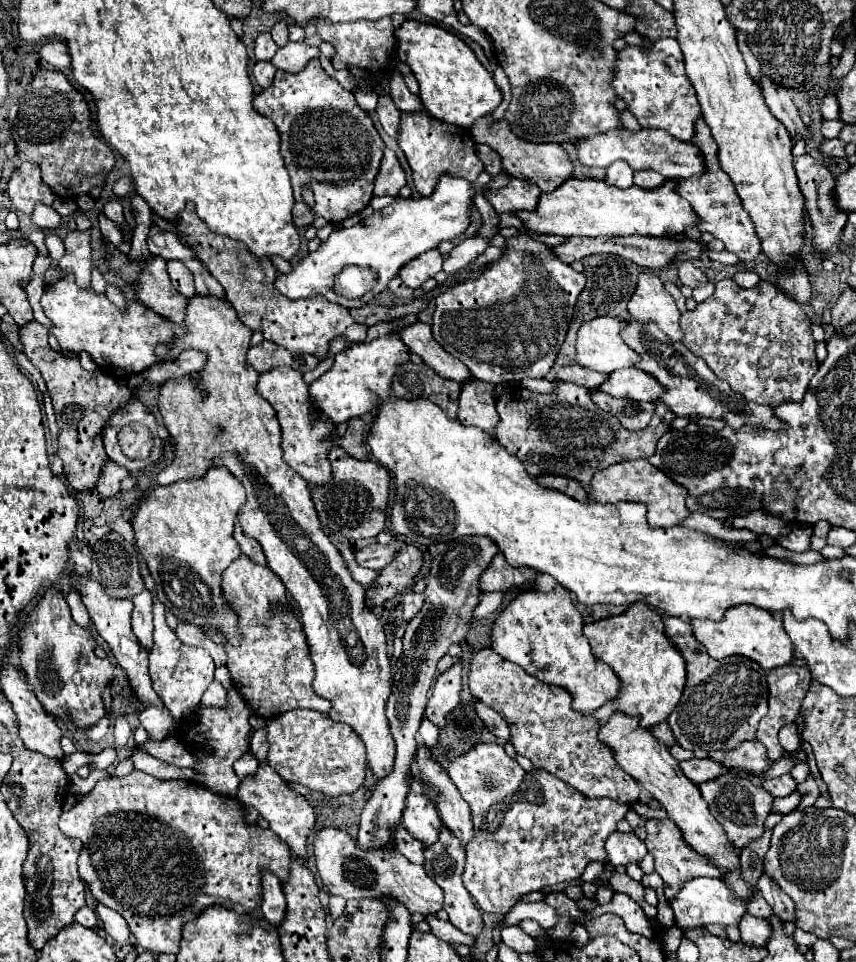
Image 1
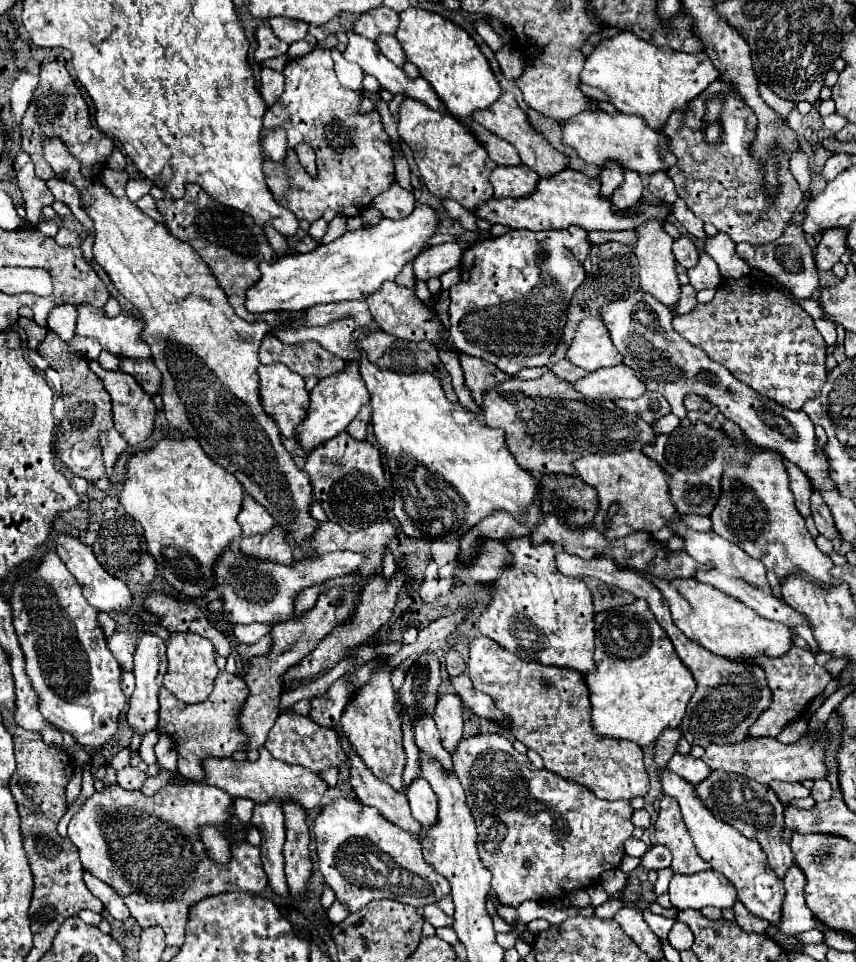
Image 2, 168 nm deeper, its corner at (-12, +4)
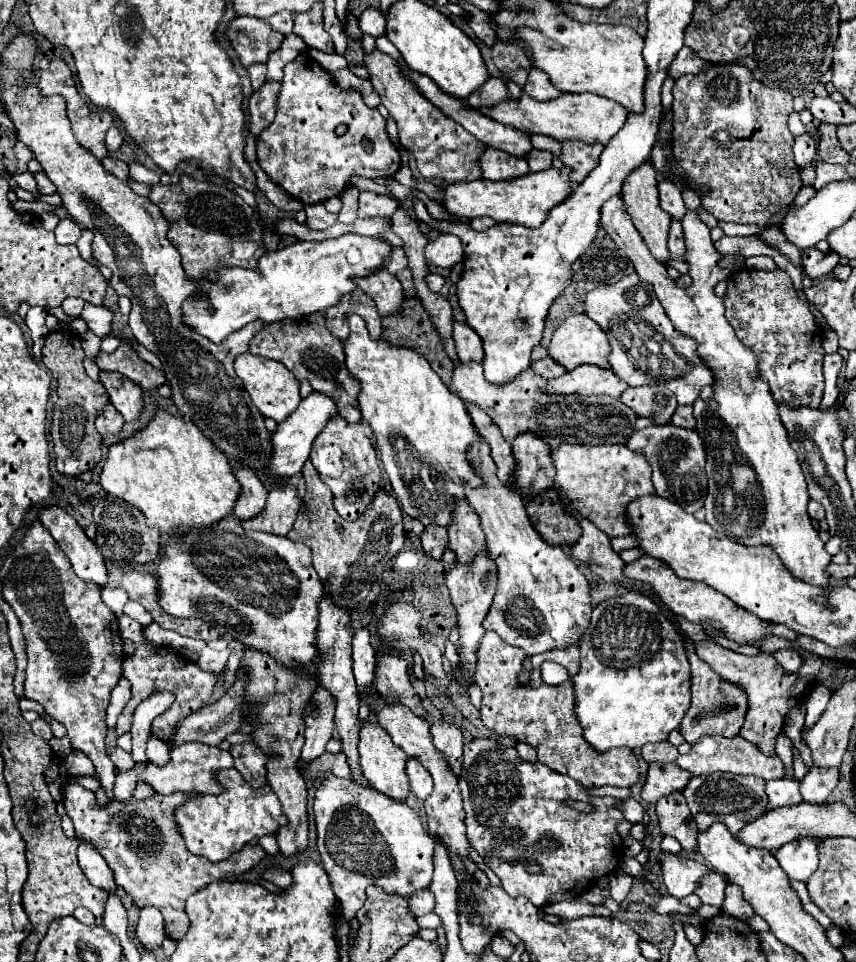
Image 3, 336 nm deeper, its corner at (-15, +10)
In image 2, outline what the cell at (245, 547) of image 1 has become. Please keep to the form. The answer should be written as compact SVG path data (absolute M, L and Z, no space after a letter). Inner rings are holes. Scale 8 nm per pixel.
M245 495L243 499L243 509L237 517L237 523L243 529L243 535L251 537L253 533L269 533L269 529L273 529L273 517L261 509L261 505L257 501L253 501L253 497Z

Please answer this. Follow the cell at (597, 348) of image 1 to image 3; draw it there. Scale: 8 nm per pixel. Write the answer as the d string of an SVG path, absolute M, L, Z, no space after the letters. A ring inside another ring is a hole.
M584 313L568 317L554 331L548 345L548 357L568 371L586 363L610 369L608 353L610 345L606 333Z

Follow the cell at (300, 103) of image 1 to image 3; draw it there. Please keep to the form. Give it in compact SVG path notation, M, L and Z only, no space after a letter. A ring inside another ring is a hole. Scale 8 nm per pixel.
M298 55L296 61L284 67L284 79L276 99L276 119L256 137L258 163L270 175L270 179L284 191L288 191L292 197L300 199L306 205L322 203L328 197L340 195L342 189L348 187L352 175L376 179L376 177L392 177L398 171L400 155L398 149L388 139L384 127L386 127L384 117L376 109L368 109L358 91L342 91L338 85L334 85L330 75L310 55ZM340 123L348 127L348 131L342 137L338 137L334 131ZM366 139L372 145L372 153L364 149Z

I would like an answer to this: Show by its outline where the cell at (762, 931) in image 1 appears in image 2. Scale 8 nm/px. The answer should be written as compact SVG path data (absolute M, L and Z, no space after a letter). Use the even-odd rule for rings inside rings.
M735 901L733 911L735 911L737 925L741 925L741 929L745 929L747 933L765 933L767 931L769 923L761 921L761 917L755 917L753 913L749 913L749 909L745 909L745 905L741 901Z

